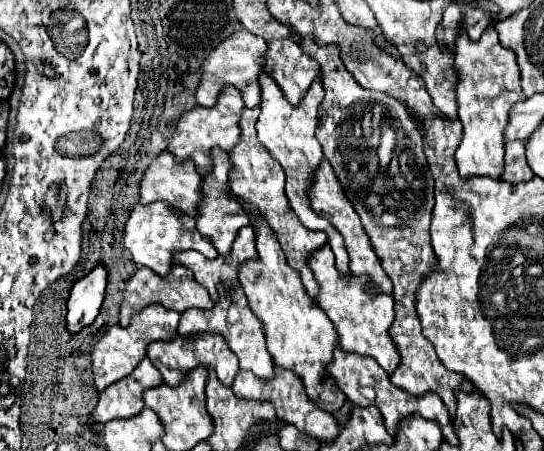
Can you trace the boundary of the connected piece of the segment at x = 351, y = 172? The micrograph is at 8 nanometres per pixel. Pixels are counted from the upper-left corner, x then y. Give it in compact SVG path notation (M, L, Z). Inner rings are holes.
M306 38L302 42L302 50L310 58L314 58L324 72L322 84L326 96L318 112L318 142L322 144L324 156L332 164L334 174L342 184L342 190L362 218L364 230L370 236L378 258L382 260L384 272L394 284L396 320L390 328L390 336L396 342L402 360L390 380L394 386L414 396L436 392L444 400L450 412L450 420L454 422L458 402L454 390L476 392L476 386L466 376L444 368L444 364L436 356L434 346L428 344L430 340L422 336L420 318L416 314L416 292L422 280L438 266L428 232L434 208L434 180L424 154L422 136L410 120L408 110L396 98L386 96L386 92L364 90L360 88L360 84L356 84L356 80L352 80L352 74L344 68L340 60L340 48L336 48L334 44L318 46ZM376 112L382 112L382 124L388 122L396 138L396 146L388 154L376 150ZM382 214L396 216L398 222L388 226L382 222Z

